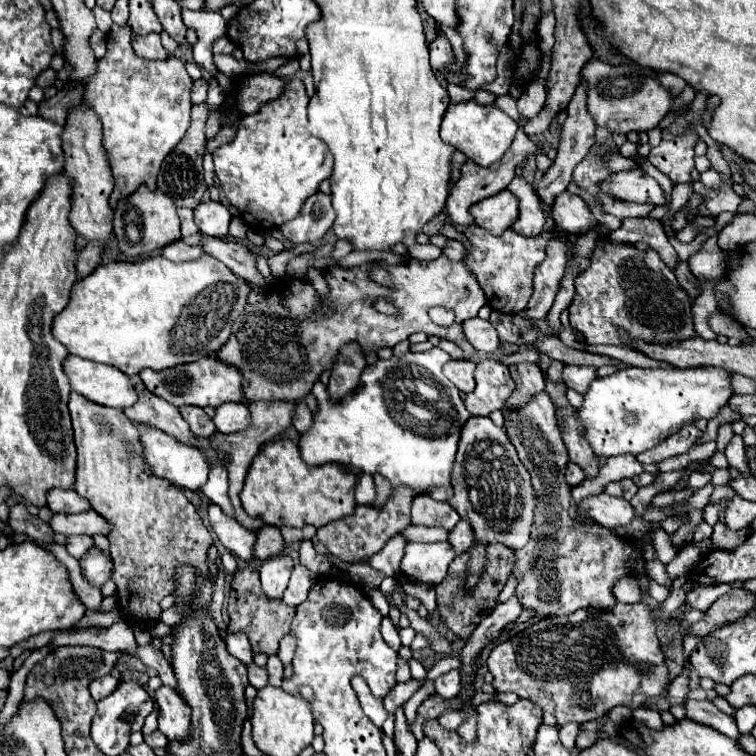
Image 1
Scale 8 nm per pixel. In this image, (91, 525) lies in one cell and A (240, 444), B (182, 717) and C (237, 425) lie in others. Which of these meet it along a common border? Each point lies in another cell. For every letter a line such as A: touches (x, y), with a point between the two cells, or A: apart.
A: apart
B: apart
C: apart

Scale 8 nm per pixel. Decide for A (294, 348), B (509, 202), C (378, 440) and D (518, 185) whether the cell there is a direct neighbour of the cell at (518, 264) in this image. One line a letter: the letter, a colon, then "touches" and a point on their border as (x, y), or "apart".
A: touches (476, 279)
B: touches (489, 231)
C: apart
D: touches (527, 236)

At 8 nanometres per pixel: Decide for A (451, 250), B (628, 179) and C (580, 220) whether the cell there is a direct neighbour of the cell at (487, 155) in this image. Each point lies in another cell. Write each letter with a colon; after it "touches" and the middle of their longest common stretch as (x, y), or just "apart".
A: apart
B: apart
C: apart

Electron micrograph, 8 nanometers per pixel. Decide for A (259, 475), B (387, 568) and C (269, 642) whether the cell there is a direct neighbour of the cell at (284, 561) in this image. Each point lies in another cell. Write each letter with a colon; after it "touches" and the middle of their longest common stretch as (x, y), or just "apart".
A: apart
B: apart
C: touches (262, 588)

